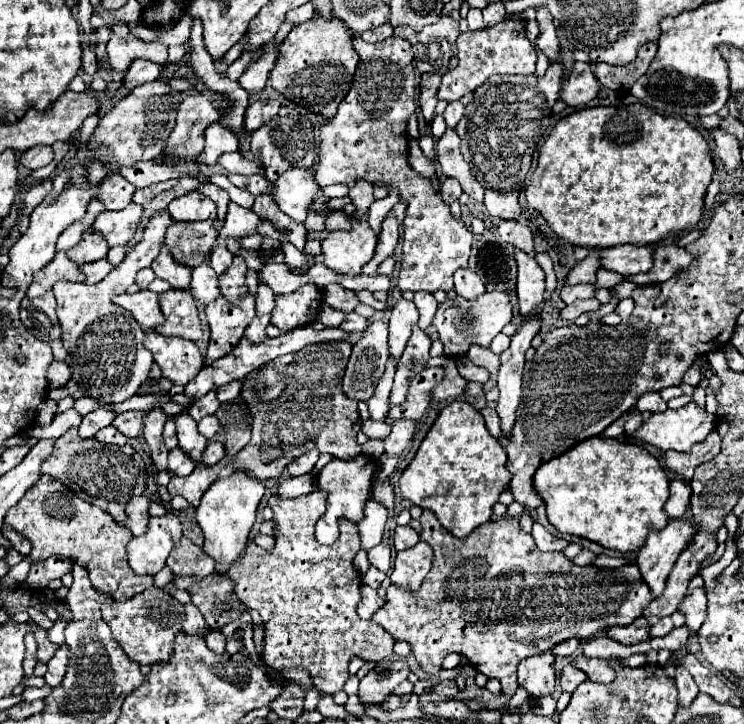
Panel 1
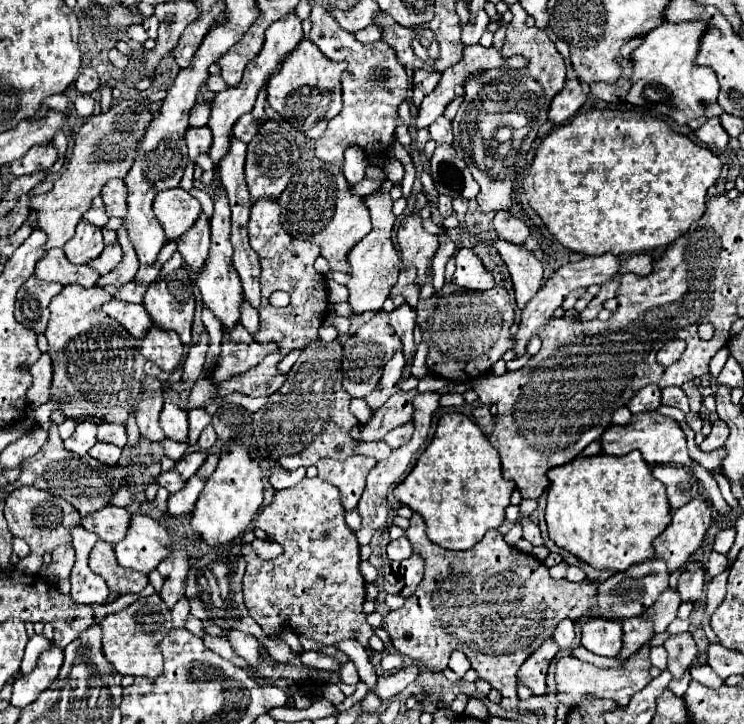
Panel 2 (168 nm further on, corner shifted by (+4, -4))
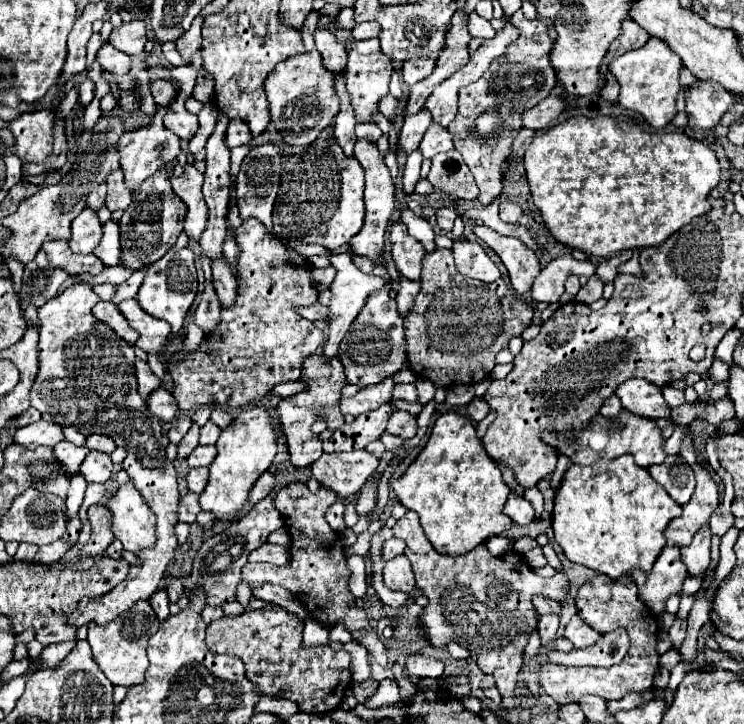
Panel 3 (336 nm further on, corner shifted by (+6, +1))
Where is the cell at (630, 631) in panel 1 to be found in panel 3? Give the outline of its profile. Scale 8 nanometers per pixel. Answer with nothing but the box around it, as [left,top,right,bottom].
[565,617,603,649]

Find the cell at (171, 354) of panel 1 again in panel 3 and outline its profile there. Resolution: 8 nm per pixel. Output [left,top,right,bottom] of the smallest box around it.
[119,299,171,353]

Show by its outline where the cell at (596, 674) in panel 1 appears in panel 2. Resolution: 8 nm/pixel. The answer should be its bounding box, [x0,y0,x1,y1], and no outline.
[555,644,653,708]

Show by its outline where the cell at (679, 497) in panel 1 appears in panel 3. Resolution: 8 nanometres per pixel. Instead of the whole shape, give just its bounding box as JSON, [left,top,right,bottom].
[649,455,695,505]

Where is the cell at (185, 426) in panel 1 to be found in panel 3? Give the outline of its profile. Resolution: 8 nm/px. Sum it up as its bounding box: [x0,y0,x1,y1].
[147,387,179,423]

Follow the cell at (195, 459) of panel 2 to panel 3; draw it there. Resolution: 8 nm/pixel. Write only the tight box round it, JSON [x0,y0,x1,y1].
[187,445,217,467]

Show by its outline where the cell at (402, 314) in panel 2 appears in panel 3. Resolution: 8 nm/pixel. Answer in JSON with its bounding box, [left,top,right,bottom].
[397,277,419,317]

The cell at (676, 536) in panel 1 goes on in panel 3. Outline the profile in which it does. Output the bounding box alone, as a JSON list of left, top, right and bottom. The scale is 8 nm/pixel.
[665,435,719,547]

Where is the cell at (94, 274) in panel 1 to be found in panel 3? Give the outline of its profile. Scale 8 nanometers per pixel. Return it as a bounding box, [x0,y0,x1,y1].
[93,219,121,265]

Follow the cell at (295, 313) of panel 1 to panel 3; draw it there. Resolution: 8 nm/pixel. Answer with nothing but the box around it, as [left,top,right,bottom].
[165,217,325,409]

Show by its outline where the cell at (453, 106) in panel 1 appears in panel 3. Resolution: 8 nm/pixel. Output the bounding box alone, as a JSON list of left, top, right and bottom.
[421,123,453,159]

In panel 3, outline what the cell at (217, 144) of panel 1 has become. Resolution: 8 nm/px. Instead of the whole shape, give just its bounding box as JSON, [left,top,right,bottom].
[167,95,199,141]

